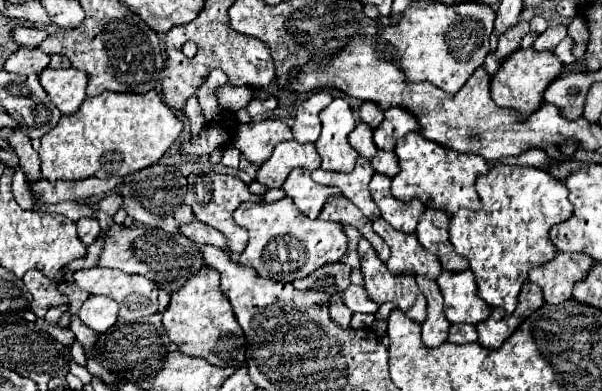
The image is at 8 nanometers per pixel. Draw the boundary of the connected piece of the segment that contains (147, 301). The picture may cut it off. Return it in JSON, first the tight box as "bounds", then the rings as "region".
{"bounds":[74,267,158,321],"region":[[[92,267],[92,269],[82,269],[74,273],[74,283],[92,293],[92,295],[106,295],[118,301],[120,305],[120,319],[122,321],[140,321],[142,317],[148,317],[156,313],[158,309],[158,287],[146,277],[140,275],[128,275],[116,269],[104,269],[104,267]]]}

